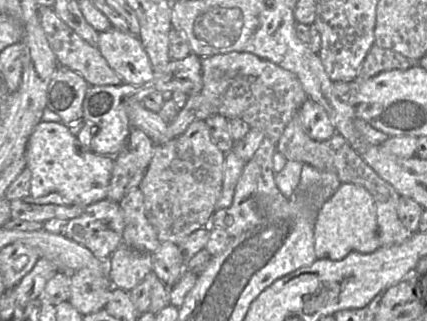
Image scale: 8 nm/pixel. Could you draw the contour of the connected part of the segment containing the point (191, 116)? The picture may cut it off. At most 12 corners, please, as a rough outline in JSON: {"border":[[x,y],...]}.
{"border":[[254,54],[201,58],[203,87],[169,123],[242,119],[277,146],[308,99]]}

